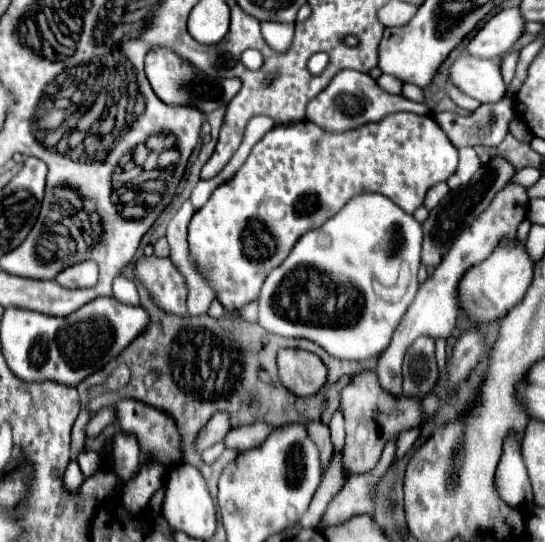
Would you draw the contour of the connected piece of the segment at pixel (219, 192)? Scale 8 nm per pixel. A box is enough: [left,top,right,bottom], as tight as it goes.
[189,113,457,313]

